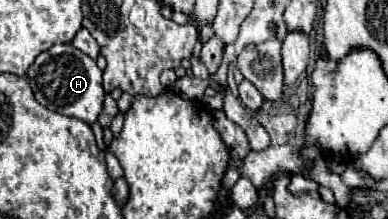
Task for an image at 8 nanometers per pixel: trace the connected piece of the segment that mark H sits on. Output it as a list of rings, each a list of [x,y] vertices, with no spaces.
[[[54,44],[52,48],[38,54],[34,64],[28,68],[30,88],[40,104],[46,108],[60,112],[64,116],[74,116],[92,124],[98,120],[104,102],[104,88],[102,88],[102,70],[96,62],[82,54],[72,44]]]

